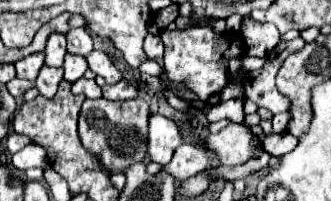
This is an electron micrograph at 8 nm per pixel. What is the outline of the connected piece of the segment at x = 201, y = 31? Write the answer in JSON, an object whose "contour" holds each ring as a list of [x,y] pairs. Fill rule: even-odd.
{"contour":[[[189,26],[185,30],[163,30],[161,32],[165,44],[163,68],[171,82],[185,84],[189,90],[199,94],[199,100],[207,100],[211,94],[219,92],[229,84],[229,60],[233,56],[243,54],[243,40],[233,38],[231,34],[217,36],[207,26]],[[241,48],[241,52],[237,52]]]}

